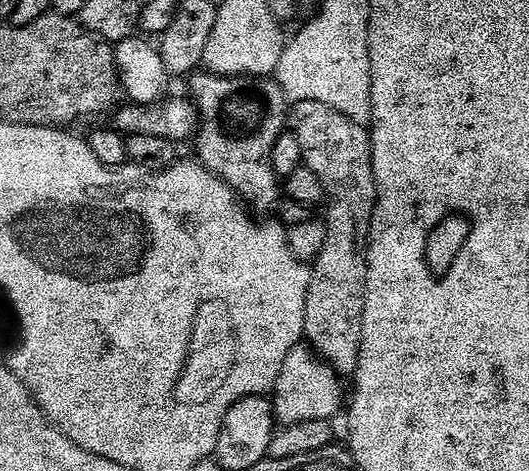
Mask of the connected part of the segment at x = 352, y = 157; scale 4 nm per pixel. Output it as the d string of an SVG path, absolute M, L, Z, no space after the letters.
M301 99L292 104L291 127L299 137L299 149L303 149L302 164L319 177L327 200L326 211L323 211L327 242L311 267L313 276L305 306L304 338L336 375L353 377L357 374L361 352L369 230L377 204L373 141L366 128L355 125L355 121L343 117L343 113L331 105L323 105L314 99Z

